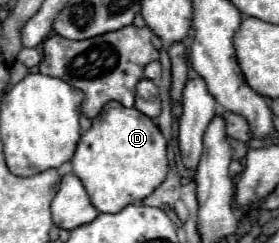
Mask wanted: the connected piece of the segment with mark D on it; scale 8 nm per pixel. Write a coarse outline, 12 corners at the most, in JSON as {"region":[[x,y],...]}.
{"region":[[109,102],[71,158],[99,212],[167,176],[151,118]]}

